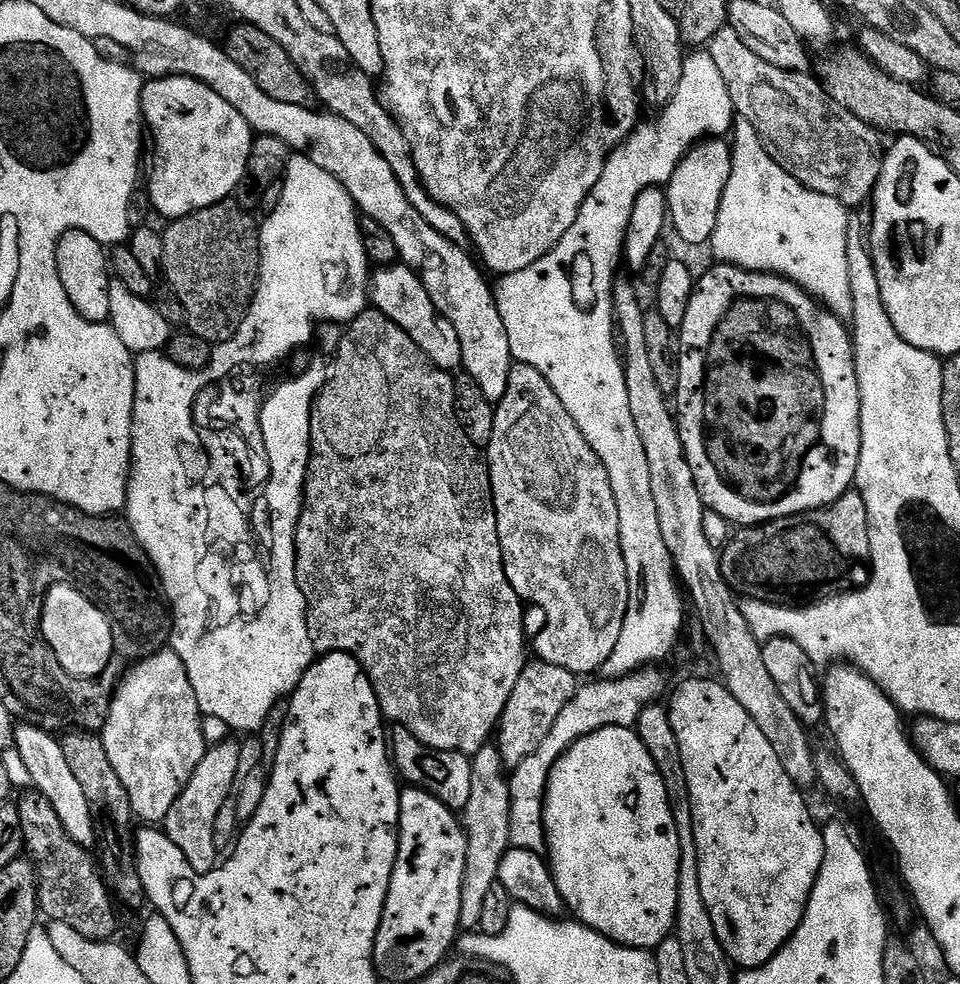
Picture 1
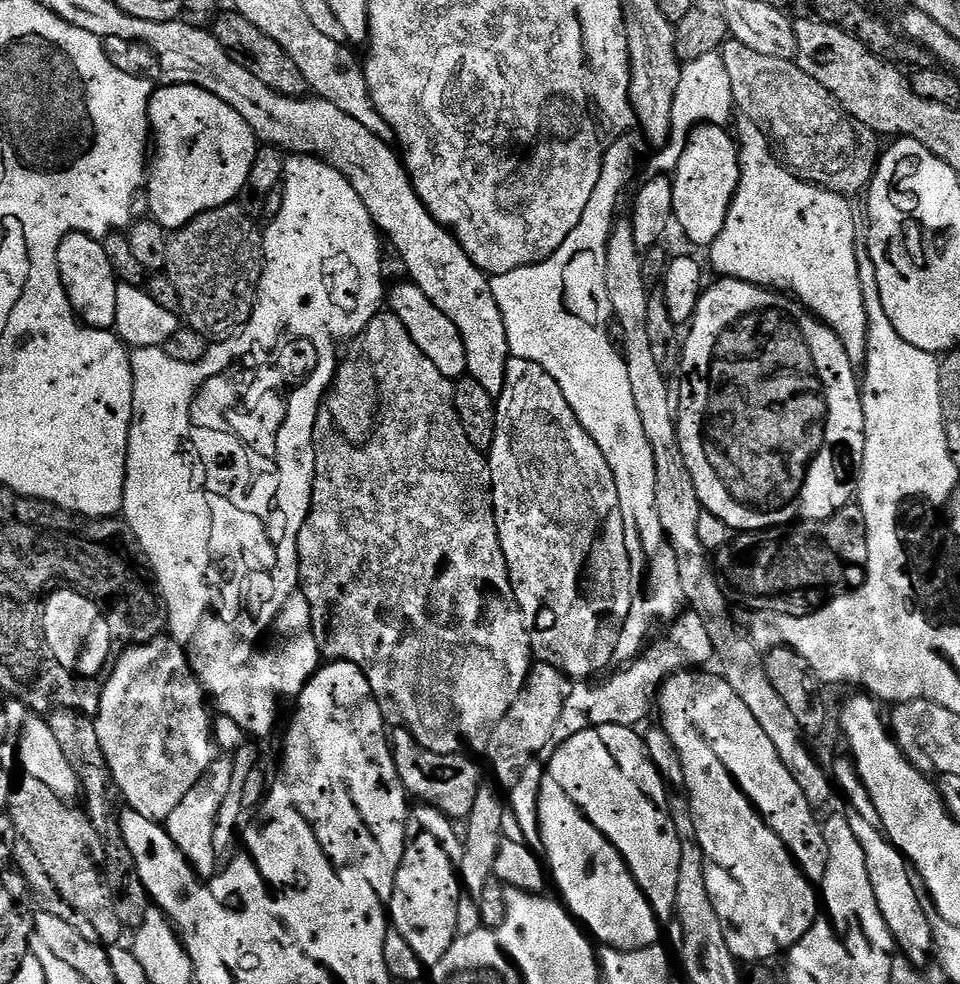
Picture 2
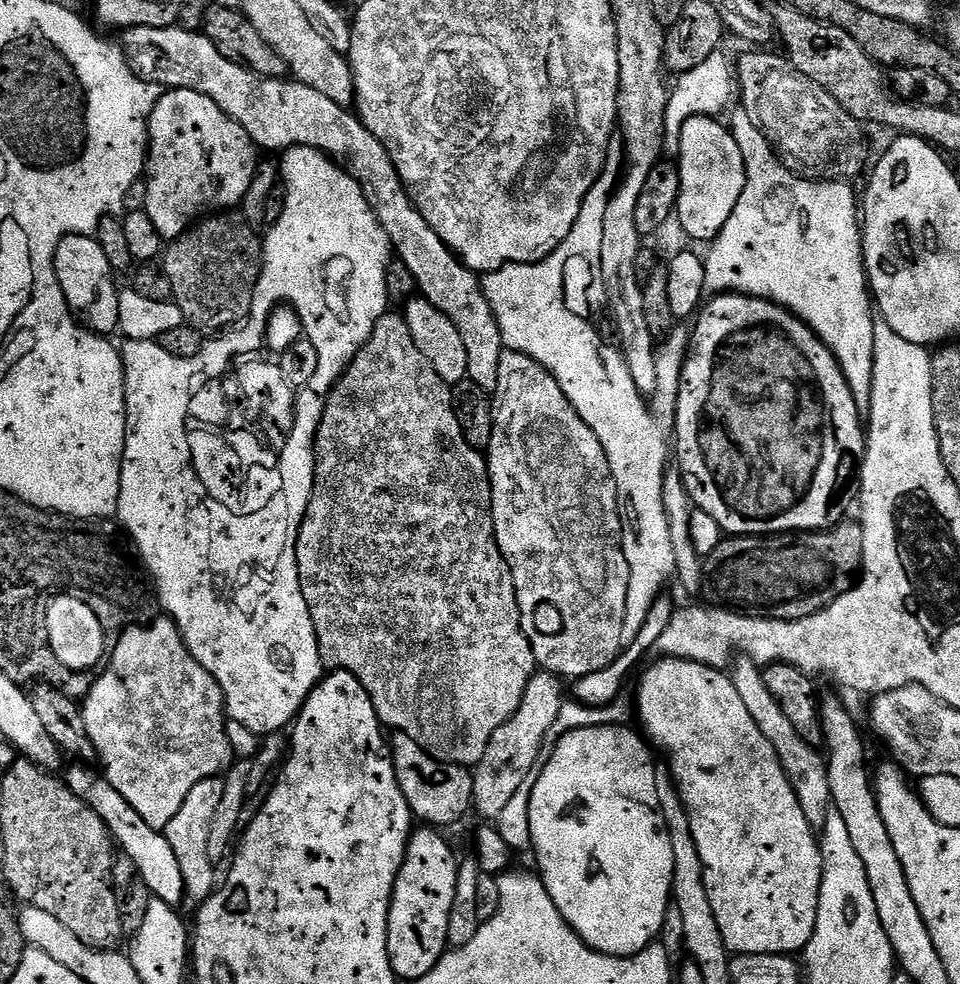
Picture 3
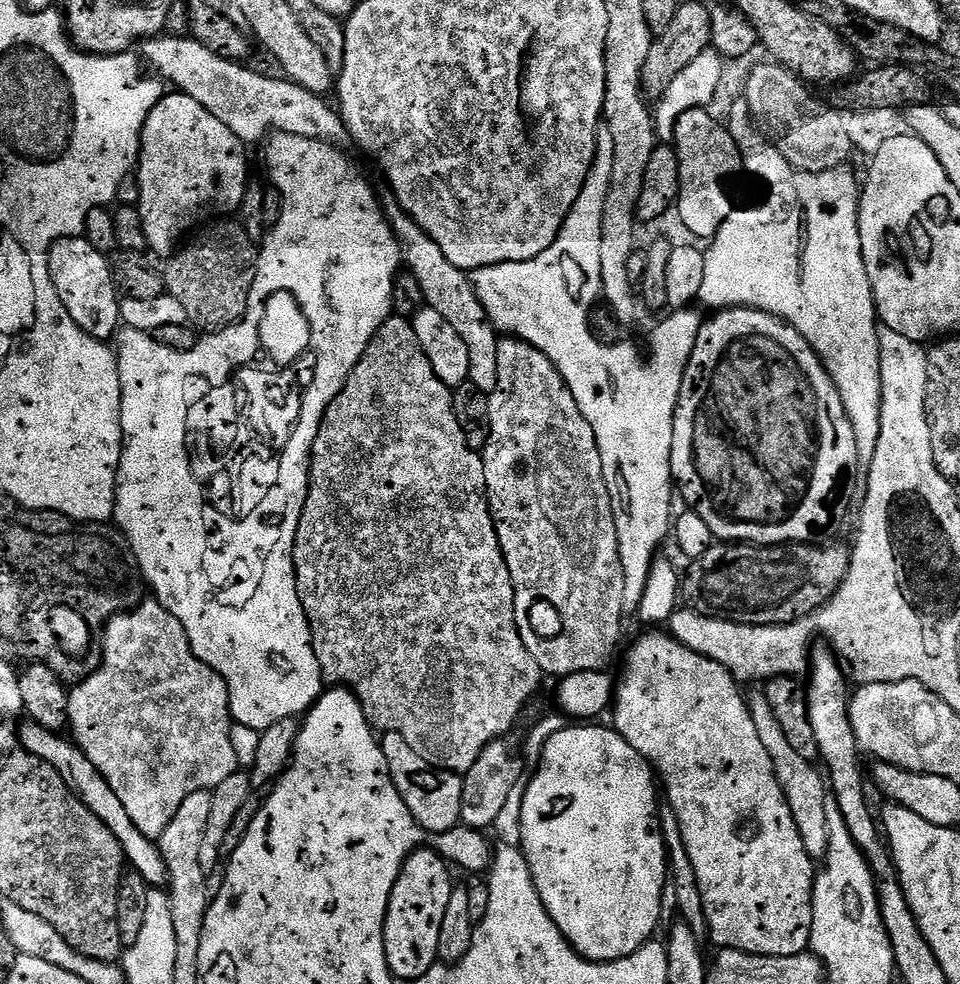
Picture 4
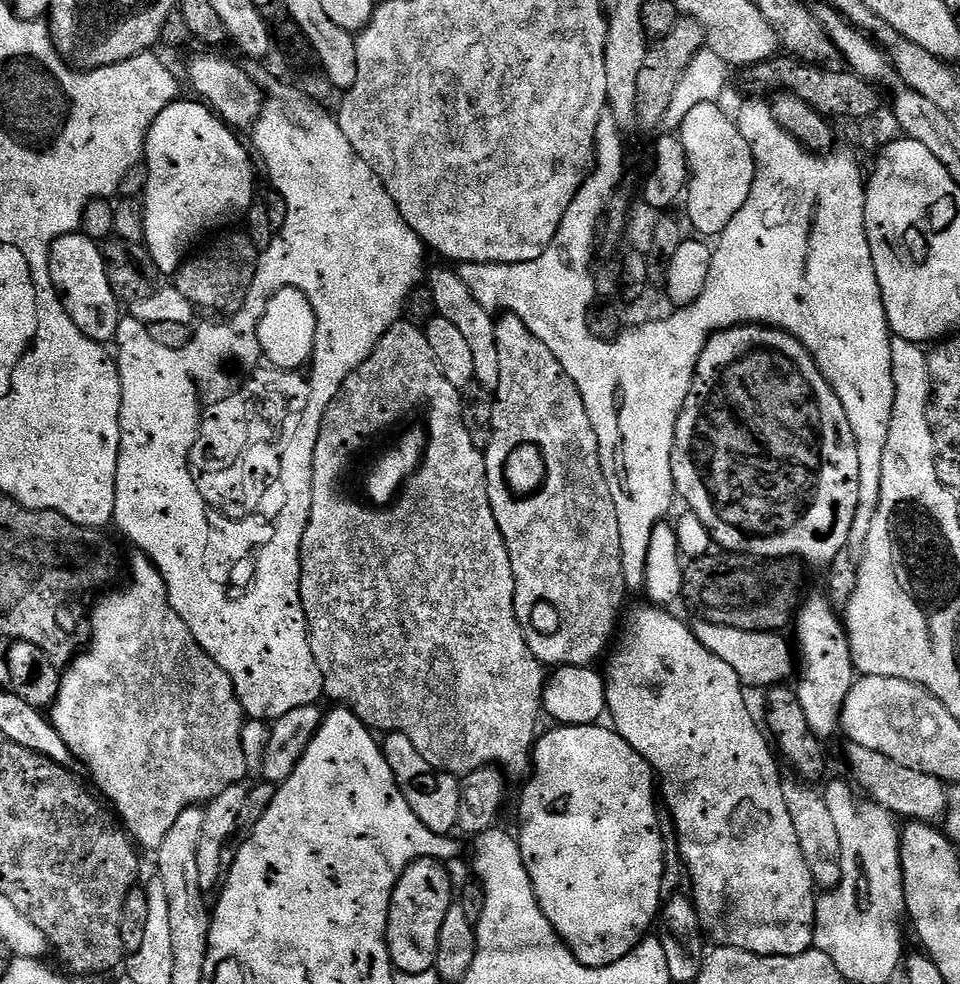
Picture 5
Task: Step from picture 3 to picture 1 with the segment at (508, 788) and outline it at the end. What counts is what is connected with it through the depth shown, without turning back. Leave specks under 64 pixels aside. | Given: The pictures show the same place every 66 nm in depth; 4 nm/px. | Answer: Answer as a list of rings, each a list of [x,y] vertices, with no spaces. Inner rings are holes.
[[[532,658],[525,663],[522,674],[518,674],[518,682],[514,686],[514,694],[510,694],[510,702],[506,702],[500,723],[494,732],[495,747],[500,750],[500,757],[505,769],[517,768],[534,750],[538,750],[542,738],[550,734],[550,726],[554,726],[558,714],[562,714],[566,702],[574,698],[578,687],[578,676],[561,666],[551,665],[539,658]]]

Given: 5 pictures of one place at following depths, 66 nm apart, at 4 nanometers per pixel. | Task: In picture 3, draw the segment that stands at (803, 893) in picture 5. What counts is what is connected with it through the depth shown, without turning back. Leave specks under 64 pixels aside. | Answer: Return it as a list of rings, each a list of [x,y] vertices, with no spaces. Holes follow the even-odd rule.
[[[665,656],[657,661],[657,664],[652,664],[645,670],[634,704],[638,709],[638,720],[640,716],[641,722],[644,723],[643,735],[657,749],[660,747],[668,751],[668,764],[672,767],[672,776],[676,779],[677,790],[680,791],[682,802],[680,804],[688,815],[690,830],[698,846],[698,858],[702,858],[704,885],[710,902],[710,910],[714,910],[718,930],[722,930],[722,938],[726,942],[729,953],[741,956],[783,956],[803,953],[804,947],[810,942],[816,929],[820,887],[824,873],[824,855],[820,853],[817,833],[810,826],[810,822],[806,822],[806,814],[802,814],[802,806],[798,806],[798,798],[778,762],[778,754],[774,746],[770,746],[768,739],[762,735],[762,730],[758,730],[754,718],[750,718],[750,710],[746,710],[746,702],[742,702],[738,690],[734,690],[734,682],[727,671],[711,668],[693,660],[680,660],[676,656]]]

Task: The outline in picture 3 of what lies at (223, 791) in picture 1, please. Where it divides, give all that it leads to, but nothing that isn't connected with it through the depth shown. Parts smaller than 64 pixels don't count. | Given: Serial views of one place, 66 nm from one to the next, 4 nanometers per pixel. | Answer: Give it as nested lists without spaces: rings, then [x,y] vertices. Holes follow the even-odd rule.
[[[220,776],[198,782],[198,786],[186,794],[182,810],[178,810],[178,814],[174,814],[174,818],[170,818],[168,825],[162,829],[164,837],[170,842],[175,871],[179,879],[180,876],[184,879],[184,888],[196,906],[203,904],[218,887],[217,865],[210,858],[210,826],[214,826],[214,814],[222,802],[223,789],[224,782]]]

